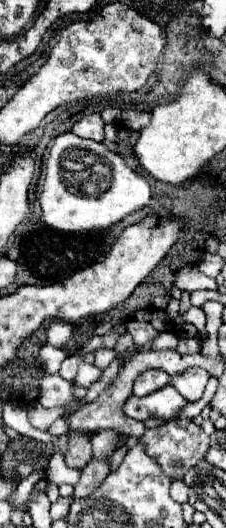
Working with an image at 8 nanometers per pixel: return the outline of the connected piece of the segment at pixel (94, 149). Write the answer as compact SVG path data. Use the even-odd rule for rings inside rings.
M64 132L56 138L40 192L42 220L60 232L90 232L110 228L128 214L144 208L150 200L150 184L126 166L126 162L104 144Z

